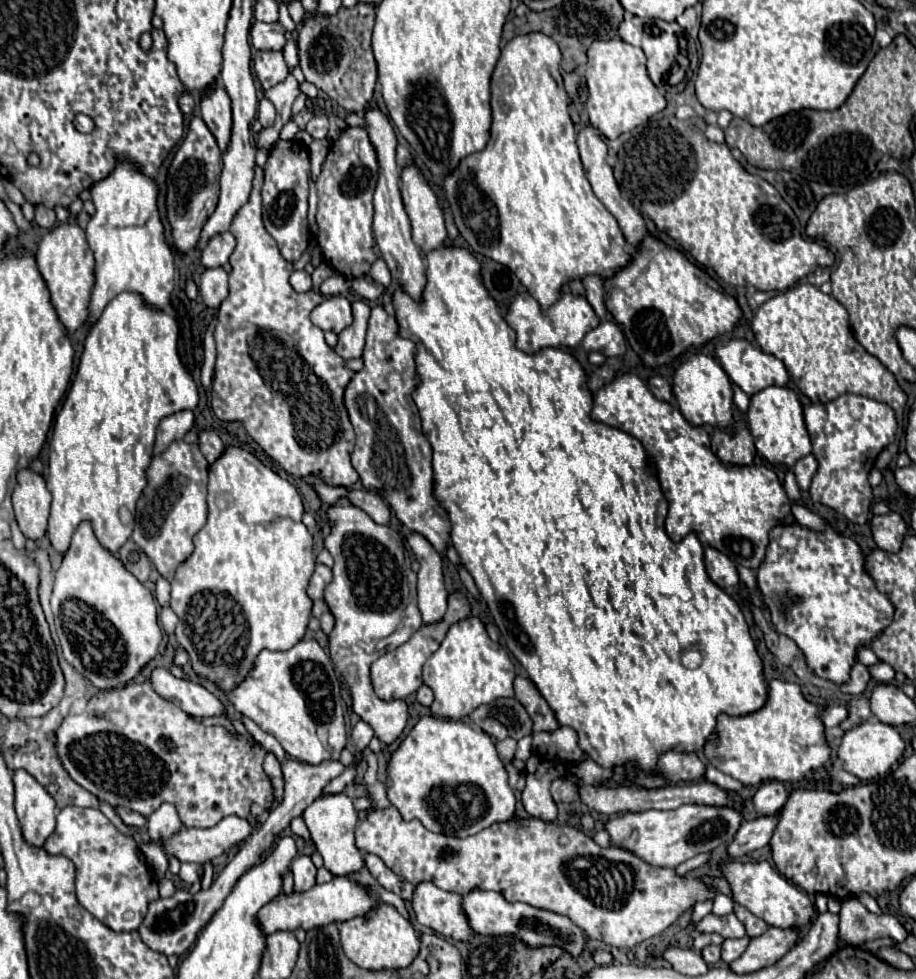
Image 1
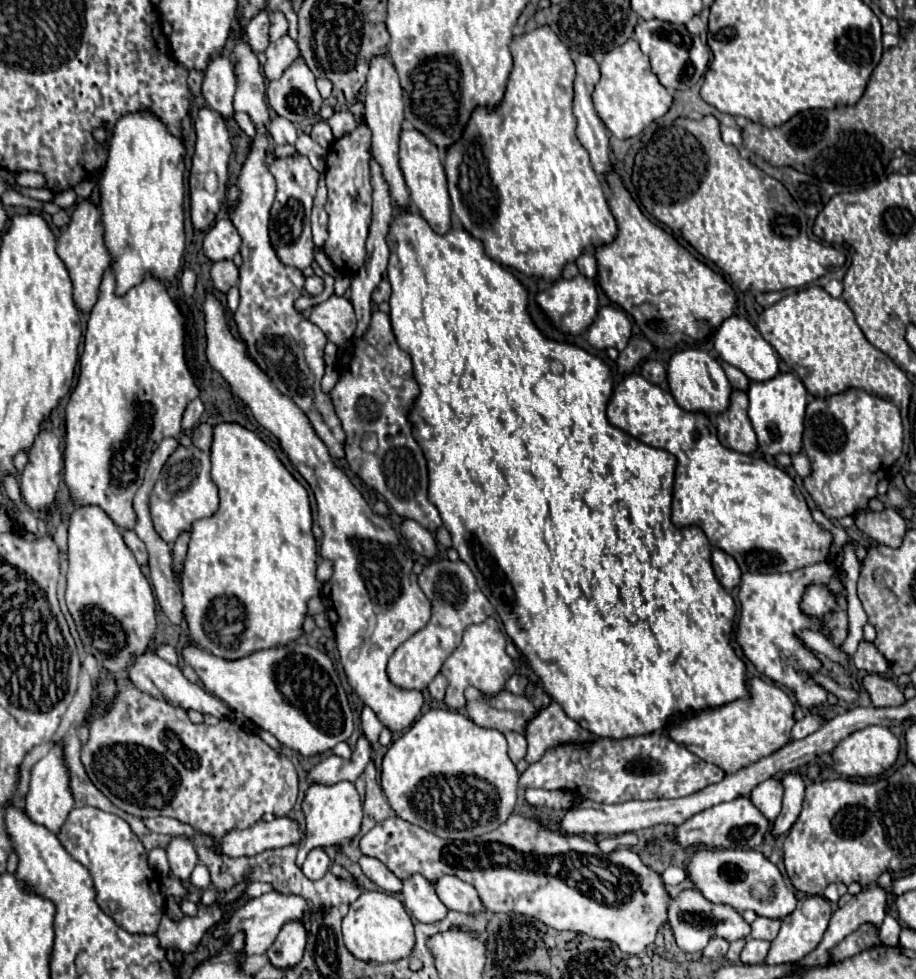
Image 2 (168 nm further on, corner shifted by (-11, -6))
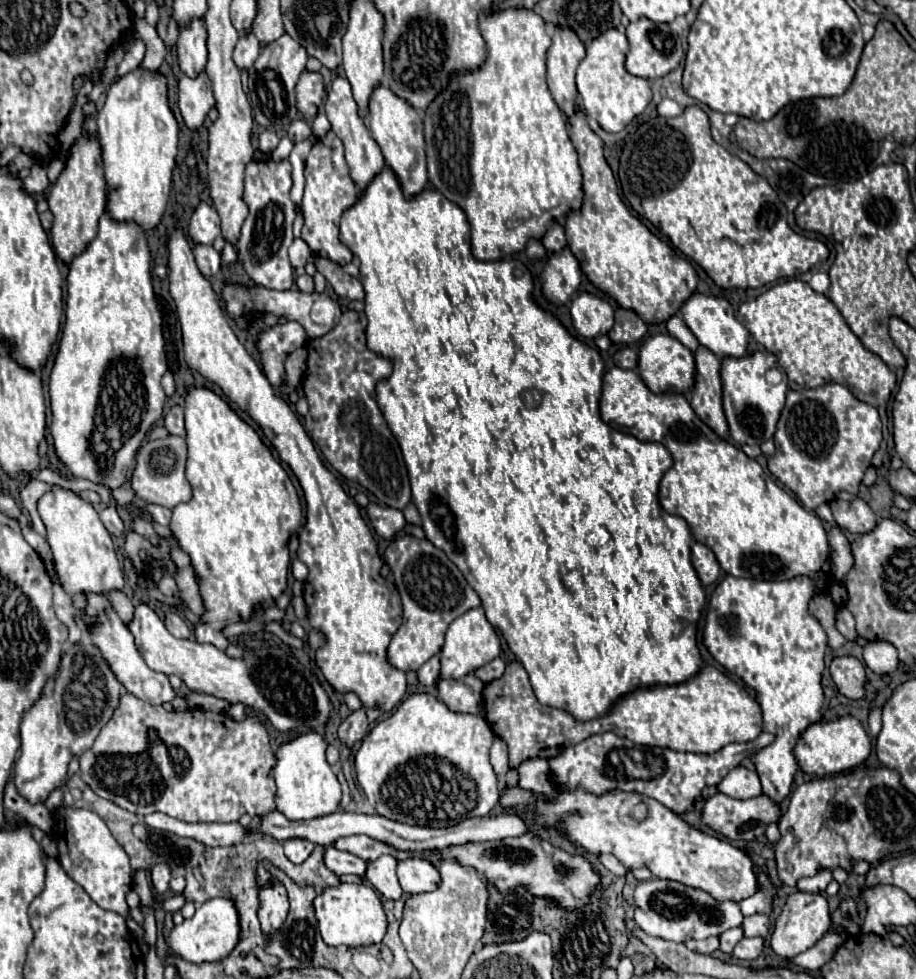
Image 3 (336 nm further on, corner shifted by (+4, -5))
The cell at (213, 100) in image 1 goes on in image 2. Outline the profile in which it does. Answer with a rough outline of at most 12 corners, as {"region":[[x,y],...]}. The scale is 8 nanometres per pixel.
{"region":[[226,56],[210,60],[202,94],[206,104],[232,120],[236,76]]}

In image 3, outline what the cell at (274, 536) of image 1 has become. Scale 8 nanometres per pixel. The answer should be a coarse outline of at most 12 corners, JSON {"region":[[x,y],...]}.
{"region":[[187,389],[169,527],[199,643],[285,591],[302,508],[259,433]]}

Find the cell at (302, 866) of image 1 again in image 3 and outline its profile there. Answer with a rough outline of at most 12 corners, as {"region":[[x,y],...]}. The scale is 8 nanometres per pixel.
{"region":[[287,839],[287,859],[303,863],[313,851],[307,839]]}

